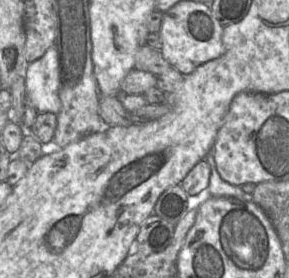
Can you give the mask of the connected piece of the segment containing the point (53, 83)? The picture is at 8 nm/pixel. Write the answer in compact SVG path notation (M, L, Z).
M54 43L39 59L29 63L24 72L28 103L38 113L58 114L61 108L59 97L59 58Z

